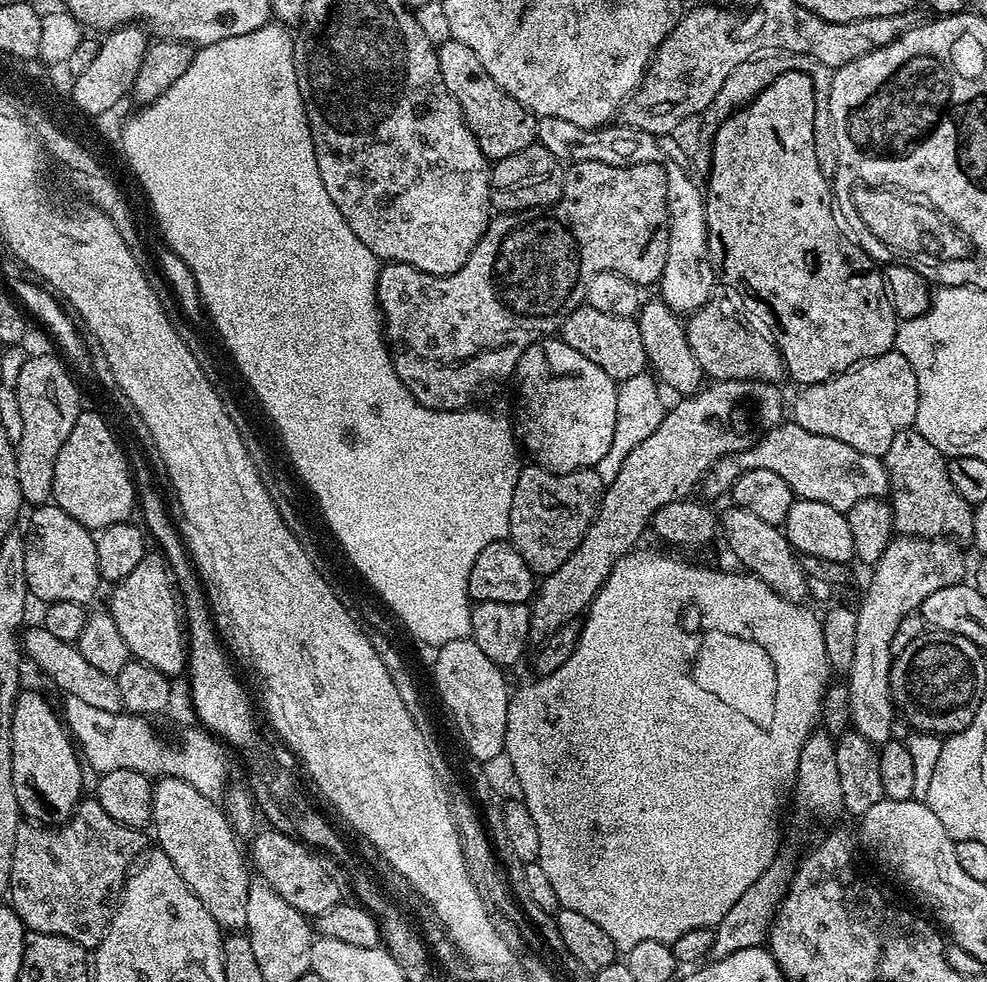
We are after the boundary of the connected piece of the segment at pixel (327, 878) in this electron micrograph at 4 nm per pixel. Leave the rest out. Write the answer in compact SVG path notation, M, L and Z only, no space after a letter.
M257 831L250 840L251 867L255 871L257 868L260 871L259 879L279 896L286 898L294 910L303 912L309 918L319 918L345 899L345 873L331 856L289 836L284 832Z

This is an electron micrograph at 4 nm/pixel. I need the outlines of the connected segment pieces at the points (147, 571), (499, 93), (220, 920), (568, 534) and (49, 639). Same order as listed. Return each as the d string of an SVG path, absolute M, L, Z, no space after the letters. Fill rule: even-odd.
M156 550L149 551L134 566L133 572L126 574L124 580L115 585L112 592L112 605L110 611L122 638L126 638L126 646L129 653L143 664L149 664L154 670L158 670L163 676L176 678L186 668L186 632L182 627L182 612L178 607L178 592L174 587L174 577L161 553Z
M447 40L445 44L439 45L438 51L444 55L444 65L440 69L442 76L448 76L448 80L444 84L446 90L450 90L450 94L454 94L458 106L464 110L464 120L471 126L482 154L487 156L489 161L495 162L510 154L518 154L518 150L530 146L536 140L537 117L519 104L510 93L502 90L502 86L498 86L498 82L494 82L494 78L490 78L490 74L486 74L486 66L482 66L482 62L478 62L478 54L474 54L474 50L470 50L470 46L466 46L466 42Z
M161 775L152 789L152 824L156 828L156 840L159 851L166 853L170 862L182 874L182 878L192 887L192 893L210 910L210 918L224 930L240 930L248 923L248 880L249 865L246 856L240 853L241 841L232 831L232 823L228 821L225 809L206 794L198 794L190 782L179 780L173 776Z
M525 467L514 486L508 536L518 554L526 558L526 566L530 566L537 577L543 578L558 570L582 542L600 506L602 485L599 474L591 467L562 473L533 467Z
M36 626L36 628L30 629L28 633L23 633L22 648L27 659L29 656L65 692L63 694L65 697L87 702L96 710L114 713L121 711L122 705L116 685L116 677L110 674L102 674L102 670L90 666L90 662L86 662L86 658L82 658L79 647L75 643L62 642L58 638L54 638L54 634L50 634L50 630Z

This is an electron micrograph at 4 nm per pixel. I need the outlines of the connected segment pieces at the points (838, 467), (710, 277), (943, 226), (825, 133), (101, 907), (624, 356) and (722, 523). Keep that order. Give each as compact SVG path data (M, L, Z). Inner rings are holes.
M781 422L769 427L767 431L752 447L732 452L713 464L698 485L698 492L701 492L699 495L705 501L712 502L715 496L720 496L723 492L724 495L731 493L732 484L741 474L759 468L774 470L780 478L786 478L799 499L826 502L826 506L834 506L834 510L845 514L850 506L854 506L854 502L862 502L862 498L884 498L889 495L888 471L884 468L881 457L862 454L862 450L854 450L854 446L838 442L838 438L802 430L802 426L795 422Z
M680 166L667 169L668 181L666 182L666 202L668 203L668 249L666 250L666 264L658 281L659 299L669 304L677 314L691 314L697 312L710 298L712 289L717 287L718 272L714 261L708 252L708 227L704 213L704 192L684 173Z
M856 186L851 192L850 202L858 210L862 222L870 234L878 238L878 242L886 245L889 253L905 252L908 256L920 256L923 252L928 256L942 254L940 257L943 261L958 260L969 255L970 248L964 237L926 202L886 188Z
M767 48L766 50L754 50L750 58L743 62L738 62L734 70L727 76L726 82L722 82L722 90L718 90L718 95L714 97L714 102L710 102L707 112L703 113L702 121L708 127L708 132L715 134L718 126L727 116L748 105L751 100L770 82L774 82L782 74L787 72L801 72L810 78L814 86L814 154L818 154L818 170L829 178L835 177L838 173L838 138L834 138L834 122L830 118L830 82L832 81L833 69L822 66L814 58L806 54L794 54L785 48Z
M94 798L81 799L80 803L72 810L71 816L62 824L49 826L46 824L37 824L35 822L21 822L16 825L16 837L14 838L14 854L12 855L12 865L10 866L10 878L8 879L7 895L12 896L10 906L16 912L16 917L24 923L28 932L41 932L42 934L58 934L62 938L70 938L78 942L83 948L94 950L102 942L102 938L108 932L108 925L112 922L112 913L114 911L114 892L112 896L112 864L131 865L145 851L143 831L131 828L125 824L114 822L106 810Z
M587 302L581 304L581 308L563 317L558 329L559 339L601 367L615 382L634 378L649 367L646 346L642 346L642 334L631 315L615 316L613 312L593 308Z
M729 506L724 513L719 513L718 524L722 529L722 536L728 539L729 550L741 564L741 569L757 576L764 584L769 584L783 600L804 602L804 599L809 599L810 580L809 577L804 577L804 568L800 565L801 557L777 525L762 522L762 518L750 514L750 510L735 506Z

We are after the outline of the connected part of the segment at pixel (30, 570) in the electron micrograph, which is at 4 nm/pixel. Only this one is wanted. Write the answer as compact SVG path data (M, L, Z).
M55 502L33 507L31 512L24 542L29 593L48 604L78 602L87 605L88 599L102 587L95 535L70 518L70 514L66 514L66 510L59 508Z

